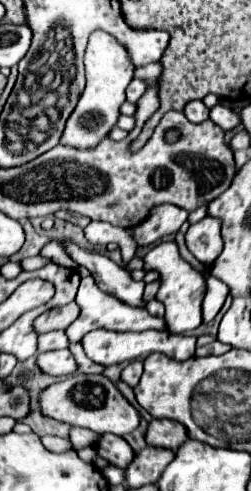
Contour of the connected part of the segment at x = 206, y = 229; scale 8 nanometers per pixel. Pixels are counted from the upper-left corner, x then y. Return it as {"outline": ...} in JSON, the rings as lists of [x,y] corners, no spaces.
{"outline":[[[205,216],[185,234],[185,244],[189,252],[203,264],[213,264],[223,250],[221,238],[221,220],[213,216]]]}

